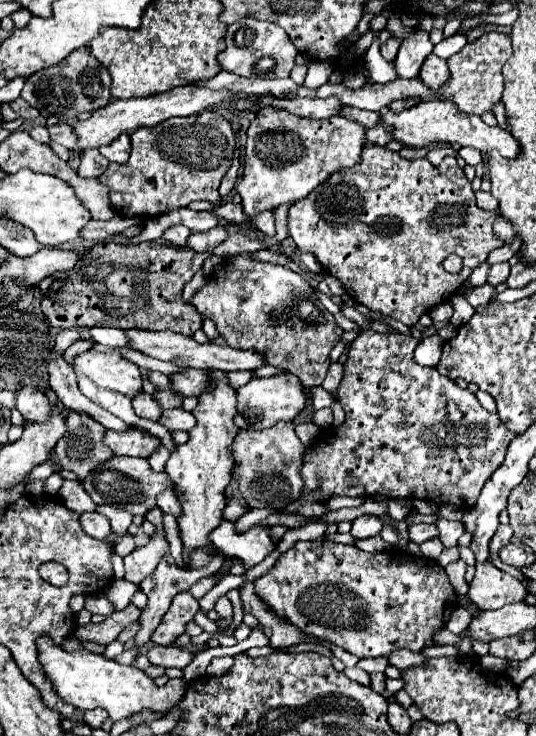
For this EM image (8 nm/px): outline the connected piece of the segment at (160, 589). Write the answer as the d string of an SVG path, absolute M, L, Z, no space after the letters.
M217 550L217 554L211 558L211 562L207 562L207 564L203 566L203 570L201 570L201 572L185 572L185 570L181 570L181 568L173 562L173 558L171 558L171 556L165 556L165 560L161 560L161 564L157 564L155 572L153 572L153 574L149 574L149 576L147 576L147 578L139 584L139 588L147 594L149 602L147 602L145 610L141 612L141 630L139 630L139 634L135 636L137 646L143 646L143 644L147 644L147 642L151 640L151 632L159 626L159 622L161 622L163 614L169 610L173 596L175 596L175 594L179 594L179 592L183 592L183 590L187 590L189 586L193 586L199 578L215 574L215 572L221 568L221 564L223 564L223 562L219 562L219 560L225 560L225 554L223 554L221 550Z

